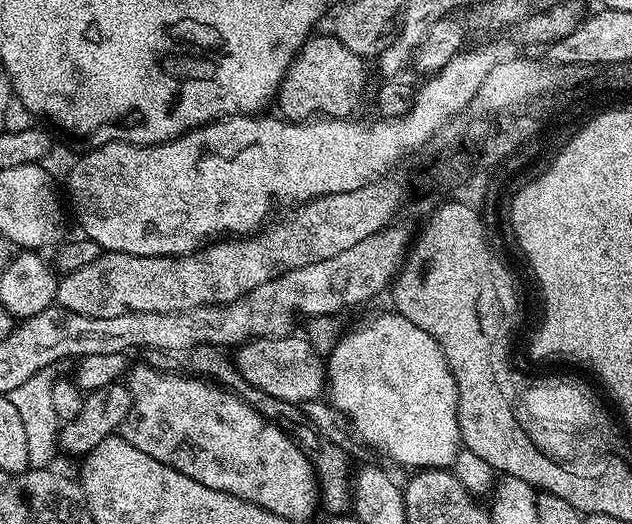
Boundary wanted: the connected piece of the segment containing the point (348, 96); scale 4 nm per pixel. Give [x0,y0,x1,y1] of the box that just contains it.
[274,35,365,121]

